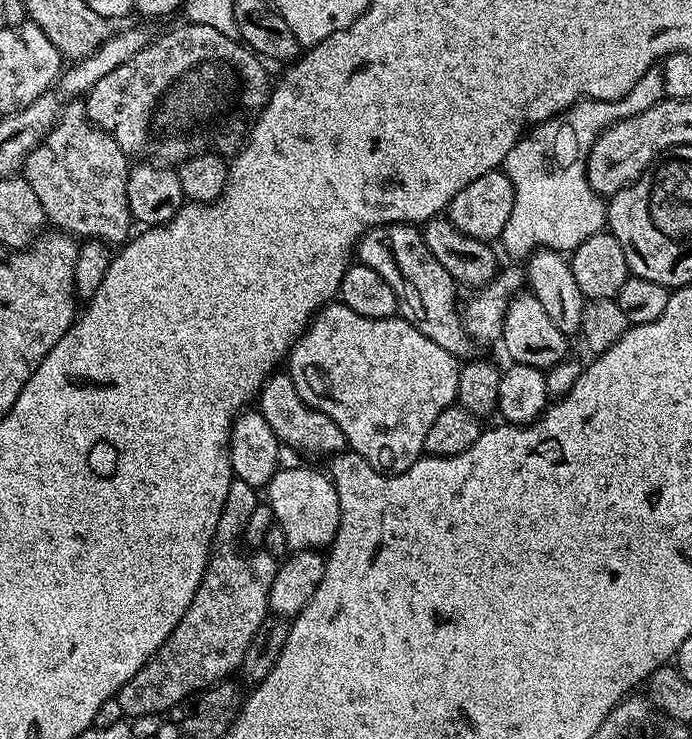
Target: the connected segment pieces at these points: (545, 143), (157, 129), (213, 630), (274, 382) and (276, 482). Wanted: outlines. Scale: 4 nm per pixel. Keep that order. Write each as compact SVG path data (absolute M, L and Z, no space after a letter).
M659 67L646 70L634 90L620 100L580 100L558 116L529 127L506 154L502 171L514 186L514 210L499 243L512 256L527 257L538 248L571 254L586 238L605 231L606 204L588 181L588 155L594 142L611 124L642 114L665 99L664 74Z
M189 22L182 24L181 28L170 29L165 36L160 36L157 40L155 37L146 47L138 50L138 54L134 54L134 58L130 58L130 62L122 62L122 66L118 66L118 70L110 70L110 74L106 74L106 78L98 78L98 82L86 94L89 116L87 119L103 132L109 132L118 142L118 146L122 146L122 150L129 158L135 158L140 162L179 166L189 156L198 156L205 150L217 153L225 158L231 158L240 151L247 137L250 117L268 102L270 80L268 84L268 72L264 69L266 67L265 61L257 56L247 44L237 38L226 37L221 31L214 30L211 26L191 24Z
M233 479L230 486L230 494L226 494L226 506L222 506L222 514L218 518L218 530L212 539L212 555L208 558L208 565L204 571L202 582L186 610L182 614L182 622L174 626L170 638L162 642L160 649L148 659L126 682L120 687L118 699L125 717L135 718L146 714L168 714L171 713L175 704L180 704L190 696L196 695L227 681L231 672L235 673L244 661L246 650L258 634L262 622L270 614L268 599L270 598L270 586L274 586L274 574L278 567L277 557L263 550L253 551L252 556L244 556L245 549L242 547L244 524L254 514L258 503L257 489L251 488L246 482Z
M287 371L273 372L267 382L261 386L258 410L264 415L266 422L270 422L270 430L274 430L277 440L285 449L301 448L308 456L325 456L325 458L331 458L337 452L345 451L346 441L342 430L338 430L338 422L302 402Z
M281 467L274 474L274 478L266 486L266 502L272 507L272 514L275 523L286 534L286 542L289 549L297 552L309 550L324 550L331 545L336 537L336 531L340 525L340 503L336 493L336 485L327 475L320 472L311 472L308 468L287 468Z

